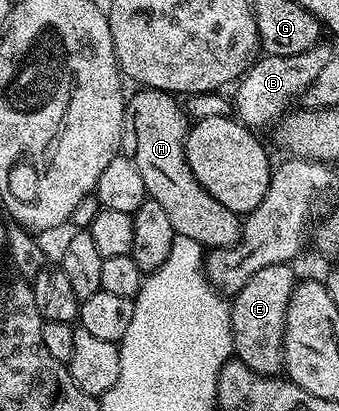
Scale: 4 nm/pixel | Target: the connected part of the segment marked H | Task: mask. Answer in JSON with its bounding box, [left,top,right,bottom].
[123,88,245,249]

